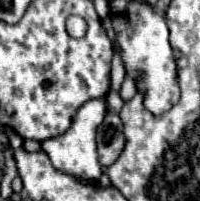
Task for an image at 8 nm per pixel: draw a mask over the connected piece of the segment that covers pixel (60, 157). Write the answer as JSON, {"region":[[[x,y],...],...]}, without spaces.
{"region":[[[106,96],[88,100],[86,104],[82,104],[78,108],[76,116],[72,118],[70,128],[64,134],[40,142],[42,150],[48,154],[48,158],[52,160],[56,170],[68,172],[84,182],[98,182],[100,180],[102,166],[98,162],[98,152],[96,152],[96,118],[104,118],[104,114],[106,114]]]}

